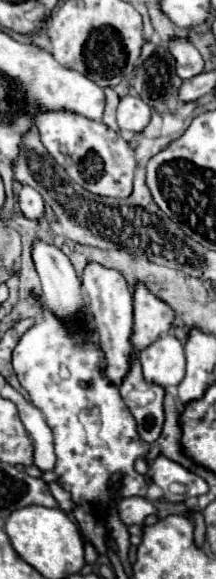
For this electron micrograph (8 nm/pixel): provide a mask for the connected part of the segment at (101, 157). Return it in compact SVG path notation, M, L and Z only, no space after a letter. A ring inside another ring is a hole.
M66 109L36 111L34 123L48 153L56 159L60 167L66 169L66 173L78 185L102 197L120 197L120 199L130 197L136 159L132 147L126 143L126 139L120 133L112 131L108 125L100 121L82 117Z

